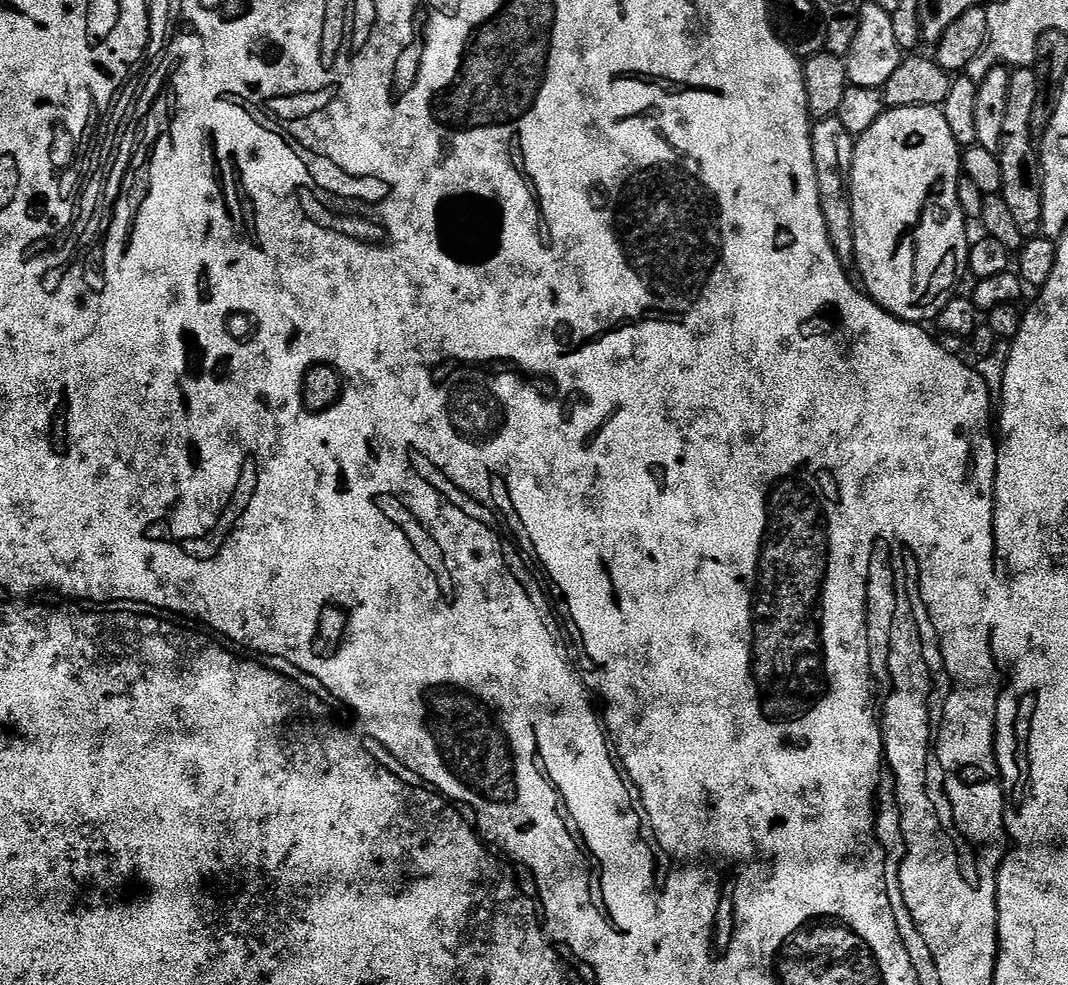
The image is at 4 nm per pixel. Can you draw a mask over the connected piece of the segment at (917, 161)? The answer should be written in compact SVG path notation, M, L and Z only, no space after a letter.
M939 107L934 108L888 108L880 117L878 122L874 122L874 126L870 126L870 130L866 130L856 140L856 149L852 155L852 169L848 175L848 191L852 197L852 217L854 218L854 250L856 251L856 258L854 261L854 268L860 271L860 276L864 279L862 283L863 291L868 293L875 304L882 306L890 314L894 314L899 320L909 320L911 324L923 325L925 322L935 321L937 314L942 310L942 306L946 306L946 302L951 300L954 293L957 291L956 279L960 276L960 271L965 271L968 262L968 250L970 247L970 239L968 240L968 228L964 225L964 208L960 205L960 184L962 185L962 149L960 143L954 138L954 134L950 134L950 126L946 123L943 111Z

